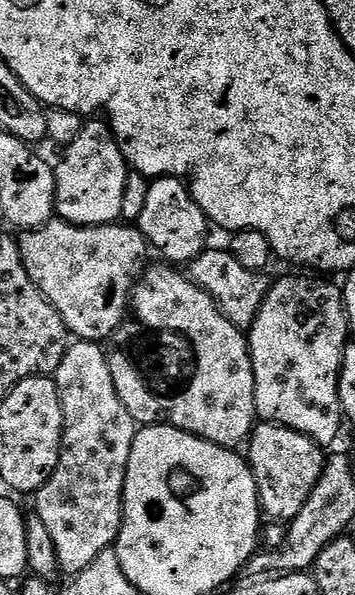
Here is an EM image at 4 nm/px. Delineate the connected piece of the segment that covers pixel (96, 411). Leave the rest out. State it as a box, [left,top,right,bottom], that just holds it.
[34,340,138,574]

